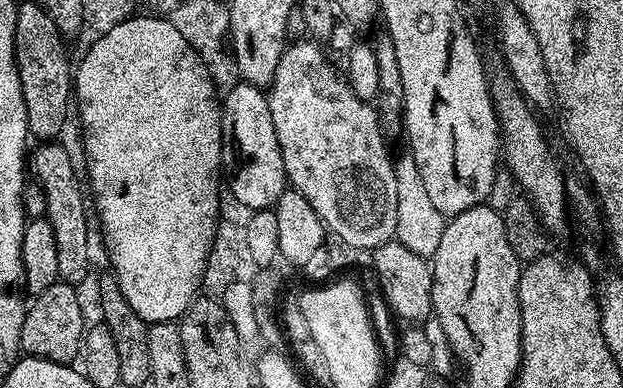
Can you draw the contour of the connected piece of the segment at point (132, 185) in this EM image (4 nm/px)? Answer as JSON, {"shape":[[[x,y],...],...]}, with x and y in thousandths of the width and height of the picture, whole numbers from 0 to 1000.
{"shape":[[[213,41],[196,54],[164,101],[132,137],[132,160],[124,160],[117,180],[125,196],[125,227],[116,237],[122,263],[122,291],[132,309],[128,320],[128,363],[136,376],[136,443],[144,443],[144,477],[151,485],[149,536],[156,541],[165,590],[165,621],[175,662],[175,691],[199,750],[212,802],[238,832],[249,827],[286,827],[299,809],[305,784],[319,763],[324,740],[324,711],[331,704],[337,639],[350,582],[350,526],[343,521],[343,466],[360,456],[356,430],[356,273],[343,281],[343,240],[337,240],[337,209],[331,209],[331,178],[318,168],[315,131],[276,59],[265,44]]]}

